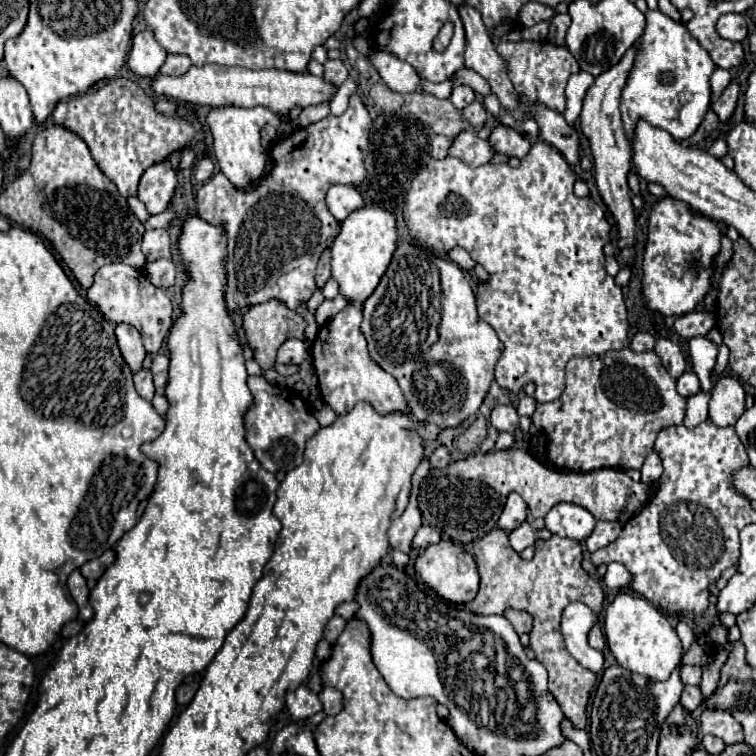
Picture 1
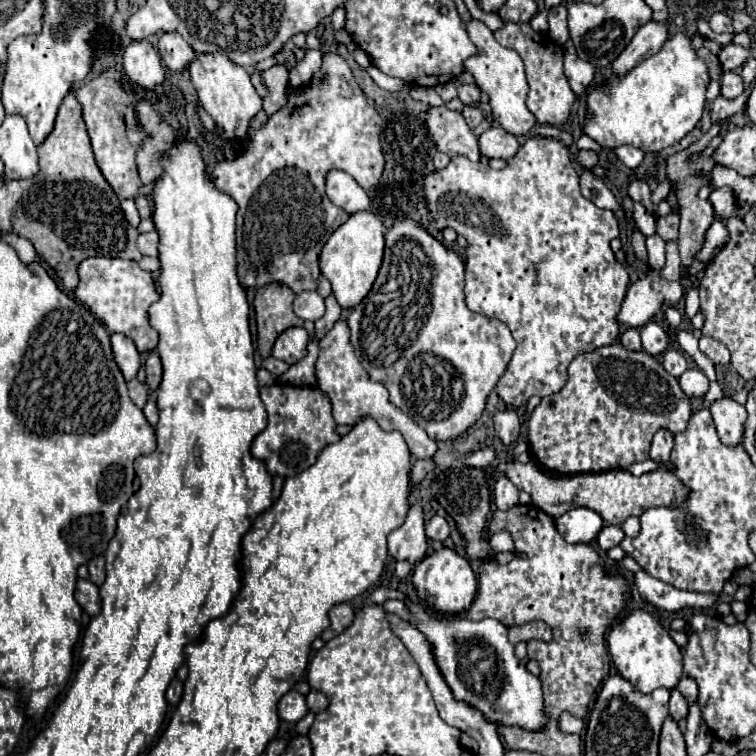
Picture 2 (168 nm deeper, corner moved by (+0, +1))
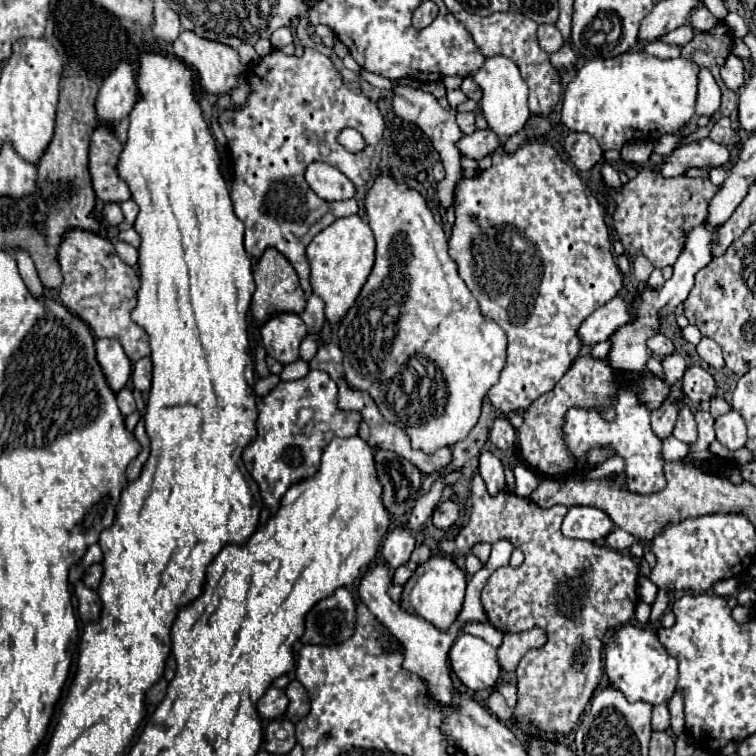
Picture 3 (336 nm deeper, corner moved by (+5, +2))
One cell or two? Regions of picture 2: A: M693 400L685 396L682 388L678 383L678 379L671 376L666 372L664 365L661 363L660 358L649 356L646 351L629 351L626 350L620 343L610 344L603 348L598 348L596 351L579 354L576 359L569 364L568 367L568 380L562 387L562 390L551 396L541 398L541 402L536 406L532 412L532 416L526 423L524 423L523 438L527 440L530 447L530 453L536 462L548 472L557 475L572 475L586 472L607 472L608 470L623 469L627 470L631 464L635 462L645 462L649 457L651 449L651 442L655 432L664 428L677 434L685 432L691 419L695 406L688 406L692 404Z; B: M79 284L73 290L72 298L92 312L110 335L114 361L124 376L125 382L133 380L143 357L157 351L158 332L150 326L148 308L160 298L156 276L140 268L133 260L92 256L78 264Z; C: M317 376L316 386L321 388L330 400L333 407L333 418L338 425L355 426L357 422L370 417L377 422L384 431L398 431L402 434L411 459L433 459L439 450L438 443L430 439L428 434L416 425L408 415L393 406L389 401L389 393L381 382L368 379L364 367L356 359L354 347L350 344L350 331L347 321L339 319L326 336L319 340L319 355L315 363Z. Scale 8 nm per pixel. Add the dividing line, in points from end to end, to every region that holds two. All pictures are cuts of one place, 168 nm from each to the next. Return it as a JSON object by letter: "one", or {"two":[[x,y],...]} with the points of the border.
{"A":"one","B":{"two":[[111,333],[120,332],[126,335],[143,356]]},"C":"one"}

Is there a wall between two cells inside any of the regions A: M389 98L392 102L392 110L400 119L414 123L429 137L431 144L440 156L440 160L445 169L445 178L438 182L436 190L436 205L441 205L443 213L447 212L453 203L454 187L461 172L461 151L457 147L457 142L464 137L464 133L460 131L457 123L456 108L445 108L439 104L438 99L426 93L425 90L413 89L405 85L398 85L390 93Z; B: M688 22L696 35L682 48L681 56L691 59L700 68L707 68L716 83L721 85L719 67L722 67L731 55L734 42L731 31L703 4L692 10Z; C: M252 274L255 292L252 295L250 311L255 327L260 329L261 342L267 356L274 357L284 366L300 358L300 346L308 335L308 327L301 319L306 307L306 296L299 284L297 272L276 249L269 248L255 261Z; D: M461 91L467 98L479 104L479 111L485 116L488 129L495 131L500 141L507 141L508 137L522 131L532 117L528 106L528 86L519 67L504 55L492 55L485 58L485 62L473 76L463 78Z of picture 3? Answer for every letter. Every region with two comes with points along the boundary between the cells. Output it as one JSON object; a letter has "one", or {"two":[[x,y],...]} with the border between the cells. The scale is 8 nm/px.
{"A":"one","B":{"two":[[719,20],[709,30],[696,32]]},"C":{"two":[[300,316],[294,313],[275,314],[260,329]]},"D":{"two":[[472,76],[471,78],[481,91],[479,104]]}}

